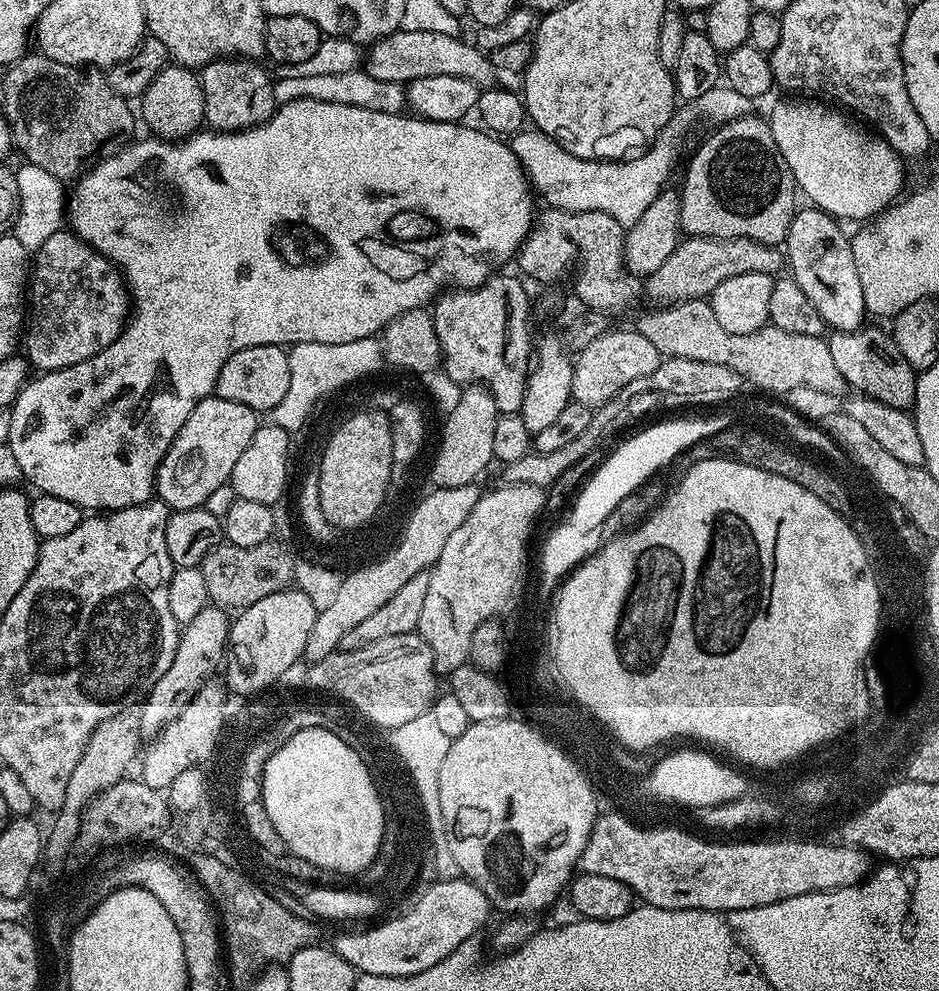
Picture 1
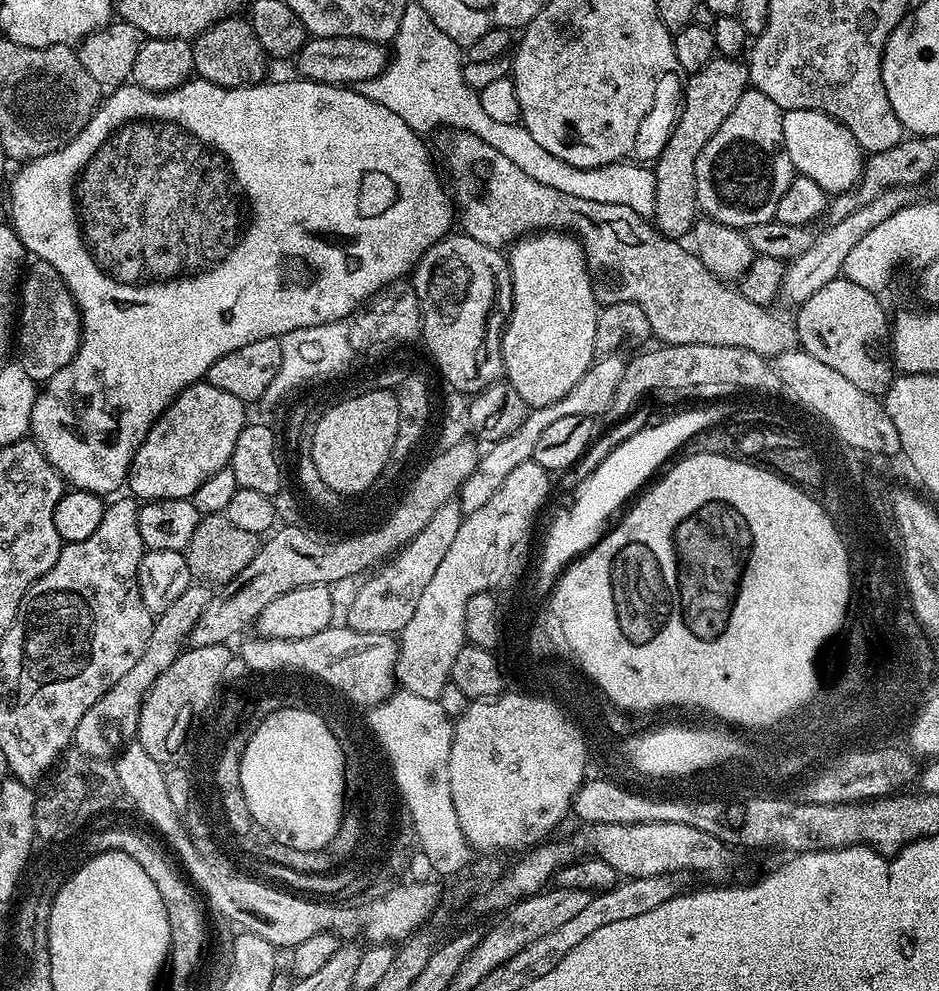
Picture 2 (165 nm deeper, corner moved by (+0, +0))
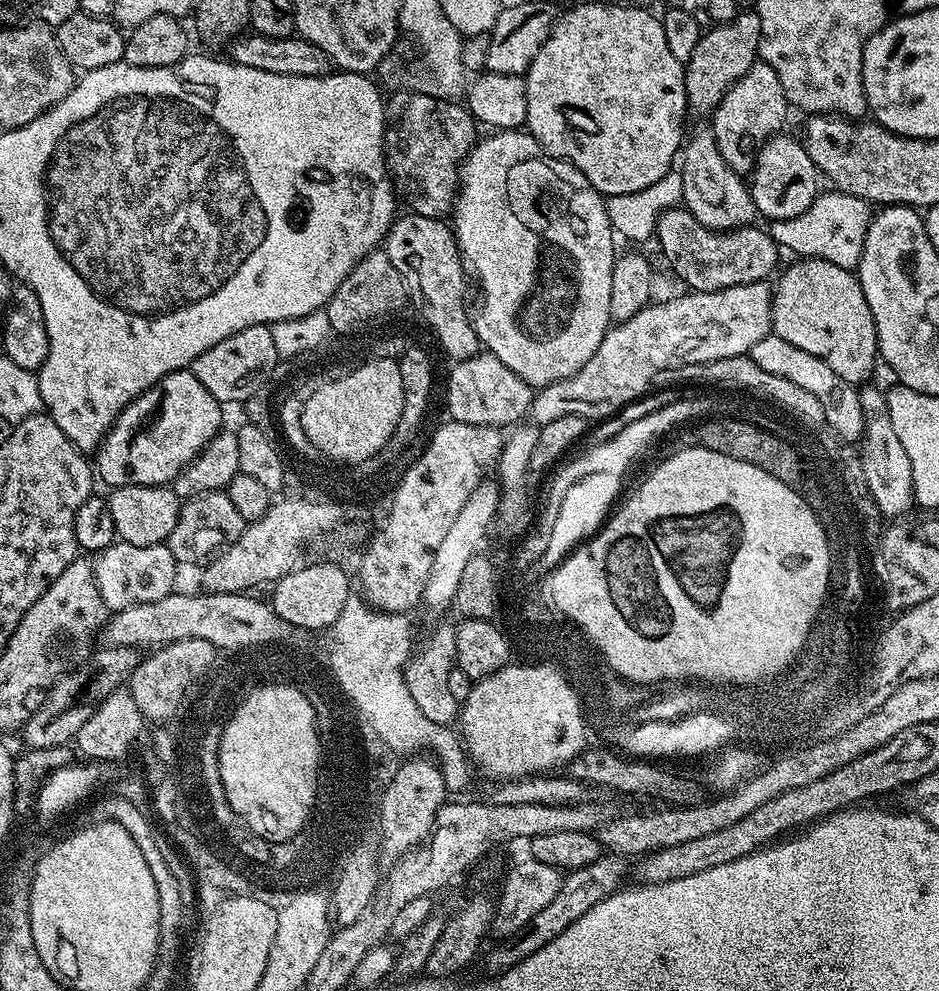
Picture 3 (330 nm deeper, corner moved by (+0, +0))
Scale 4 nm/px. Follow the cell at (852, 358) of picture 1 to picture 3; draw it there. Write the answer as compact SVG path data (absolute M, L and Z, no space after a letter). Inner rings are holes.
M800 258L784 273L779 273L780 281L772 288L772 332L778 338L786 338L798 350L806 350L806 354L814 354L814 358L822 358L838 378L847 384L864 386L869 383L872 371L878 365L878 349L876 346L876 327L874 314L870 314L870 302L866 302L866 294L862 294L857 273L855 271L834 266L834 262L826 262L815 258Z

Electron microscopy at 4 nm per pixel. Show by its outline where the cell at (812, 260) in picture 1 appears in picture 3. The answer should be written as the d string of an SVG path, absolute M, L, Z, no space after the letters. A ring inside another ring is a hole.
M774 135L762 145L750 173L754 206L757 213L761 217L768 216L769 221L801 216L816 201L816 183L821 183L822 180L803 143L797 137L795 140L792 136L784 135Z

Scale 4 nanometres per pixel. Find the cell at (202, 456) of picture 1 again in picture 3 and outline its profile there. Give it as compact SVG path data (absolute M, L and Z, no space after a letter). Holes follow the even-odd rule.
M190 370L171 372L160 379L153 388L147 388L141 396L126 405L112 423L112 429L100 441L94 456L94 468L109 489L122 486L154 486L155 484L171 485L172 479L192 461L197 454L221 431L224 420L222 405L219 400L194 378Z

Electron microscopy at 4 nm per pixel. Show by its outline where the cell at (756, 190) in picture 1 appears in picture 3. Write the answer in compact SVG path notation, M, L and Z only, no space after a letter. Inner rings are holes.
M763 62L752 64L747 74L738 78L738 82L730 86L730 90L726 90L722 102L710 116L710 127L722 158L726 158L726 162L736 173L751 173L756 164L757 152L767 140L783 129L780 127L783 126L788 112L790 105L783 93L778 74Z

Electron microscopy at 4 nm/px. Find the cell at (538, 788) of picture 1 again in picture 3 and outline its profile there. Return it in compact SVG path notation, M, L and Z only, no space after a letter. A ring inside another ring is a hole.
M500 668L494 674L475 681L470 698L462 701L458 717L458 732L470 757L493 781L510 780L521 776L548 774L559 766L567 765L579 752L584 751L586 741L585 720L576 716L576 700L564 685L564 680L552 672L552 668Z

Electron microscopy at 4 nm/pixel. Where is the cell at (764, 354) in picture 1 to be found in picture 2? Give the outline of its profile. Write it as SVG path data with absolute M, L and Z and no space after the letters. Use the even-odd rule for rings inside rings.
M441 128L439 131L435 133L436 136L436 148L435 151L438 153L440 151L440 156L444 159L444 164L448 167L448 172L452 175L452 180L456 183L456 192L455 195L458 197L458 224L462 227L463 235L469 236L470 238L474 238L478 242L482 242L486 246L490 246L491 248L498 248L503 249L505 246L511 246L516 243L517 240L529 235L535 234L537 232L543 232L545 230L551 230L553 232L563 232L567 230L571 235L575 236L577 240L579 240L580 245L584 248L584 257L586 258L586 262L588 263L588 273L590 274L590 278L592 279L592 289L594 290L594 298L596 299L597 305L603 306L606 304L617 304L618 302L635 302L638 306L642 306L642 310L646 314L647 320L650 321L650 326L652 327L652 336L657 339L657 341L663 342L665 344L705 344L706 346L742 346L746 350L754 350L754 354L758 354L759 356L763 356L765 358L775 358L780 356L783 352L790 352L793 351L797 347L798 341L796 339L796 326L795 323L791 319L783 320L780 316L775 316L774 313L768 312L772 311L769 310L765 305L762 304L755 304L754 302L750 302L750 298L746 298L743 294L737 290L731 283L725 282L723 280L719 280L714 274L710 274L710 270L706 270L706 266L702 266L702 262L697 258L695 251L691 247L685 246L683 248L681 241L676 238L669 238L664 236L660 233L660 229L653 226L645 217L639 216L638 214L634 214L634 210L630 210L630 206L614 206L610 202L589 202L586 198L574 198L574 194L562 194L562 190L553 190L551 186L542 186L542 182L534 182L534 178L530 178L530 174L526 174L520 169L518 166L514 166L514 162L510 162L510 158L506 158L503 156L500 151L494 150L494 146L489 146L488 143L482 142L482 138L475 137L474 134L470 134L466 130L458 130L457 128Z

